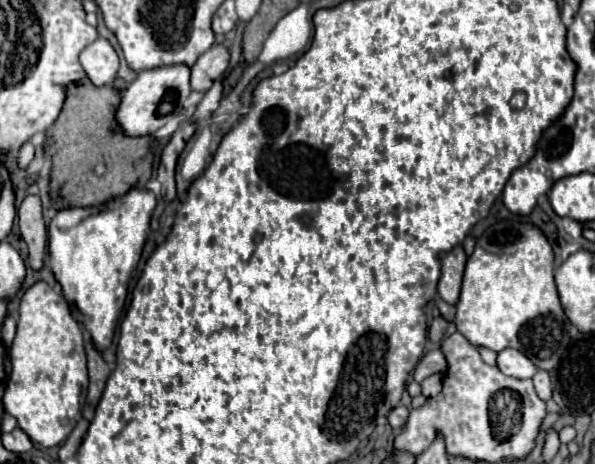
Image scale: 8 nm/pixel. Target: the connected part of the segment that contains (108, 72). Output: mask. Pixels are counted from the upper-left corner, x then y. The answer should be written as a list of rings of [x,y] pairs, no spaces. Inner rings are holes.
[[[97,37],[85,51],[81,53],[81,65],[87,73],[87,77],[97,85],[111,85],[117,77],[119,69],[119,55],[113,49],[113,45],[105,37]]]

